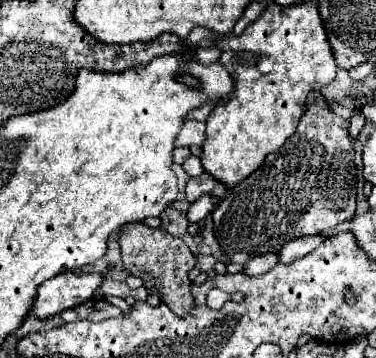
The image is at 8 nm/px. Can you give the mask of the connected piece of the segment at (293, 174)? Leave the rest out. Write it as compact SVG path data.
M310 92L306 102L306 112L298 124L298 130L278 148L266 156L264 164L250 174L246 180L228 190L226 198L220 200L216 210L212 212L216 236L224 242L226 254L230 262L244 264L254 256L276 252L286 242L320 234L328 228L334 228L340 222L346 222L356 212L356 164L354 164L354 140L350 138L350 122L342 116L334 114L328 102L320 92Z

